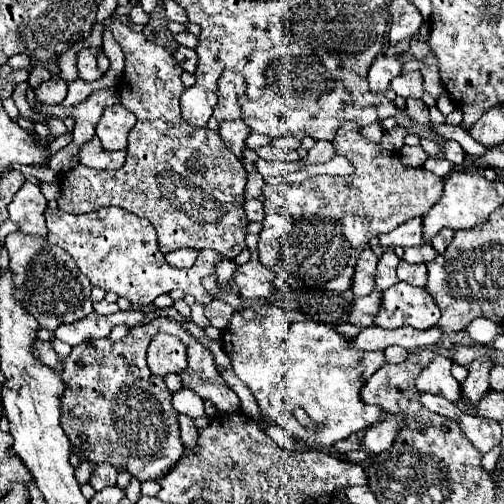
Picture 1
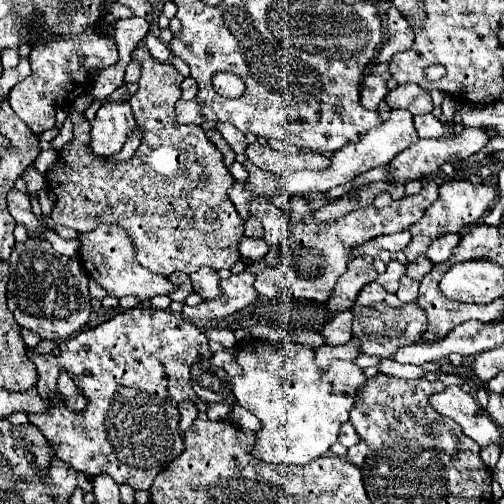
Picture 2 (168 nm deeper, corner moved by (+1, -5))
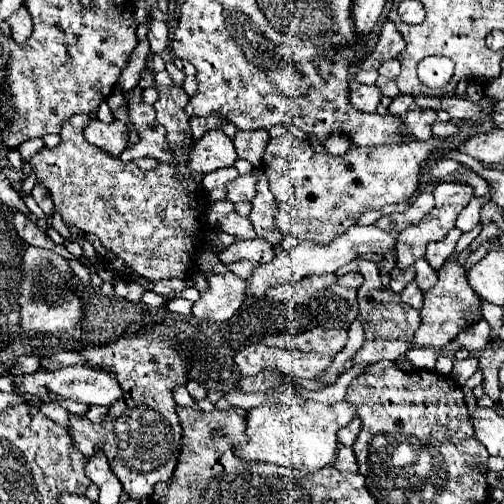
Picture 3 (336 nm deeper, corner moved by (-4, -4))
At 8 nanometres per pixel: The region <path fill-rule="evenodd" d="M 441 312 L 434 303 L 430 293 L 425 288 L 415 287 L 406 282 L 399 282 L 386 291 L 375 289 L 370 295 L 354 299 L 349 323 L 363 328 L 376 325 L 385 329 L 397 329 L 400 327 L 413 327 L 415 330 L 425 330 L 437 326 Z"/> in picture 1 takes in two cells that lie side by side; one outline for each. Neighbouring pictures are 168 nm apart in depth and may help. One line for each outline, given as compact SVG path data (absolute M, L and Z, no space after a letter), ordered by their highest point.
M399 282L383 291L380 312L376 315L374 325L385 329L413 327L415 330L425 330L437 326L441 312L434 303L430 293L425 288L415 287L406 282Z
M375 289L370 295L355 298L349 315L349 323L363 328L374 325L374 320L382 305L382 294L383 291Z

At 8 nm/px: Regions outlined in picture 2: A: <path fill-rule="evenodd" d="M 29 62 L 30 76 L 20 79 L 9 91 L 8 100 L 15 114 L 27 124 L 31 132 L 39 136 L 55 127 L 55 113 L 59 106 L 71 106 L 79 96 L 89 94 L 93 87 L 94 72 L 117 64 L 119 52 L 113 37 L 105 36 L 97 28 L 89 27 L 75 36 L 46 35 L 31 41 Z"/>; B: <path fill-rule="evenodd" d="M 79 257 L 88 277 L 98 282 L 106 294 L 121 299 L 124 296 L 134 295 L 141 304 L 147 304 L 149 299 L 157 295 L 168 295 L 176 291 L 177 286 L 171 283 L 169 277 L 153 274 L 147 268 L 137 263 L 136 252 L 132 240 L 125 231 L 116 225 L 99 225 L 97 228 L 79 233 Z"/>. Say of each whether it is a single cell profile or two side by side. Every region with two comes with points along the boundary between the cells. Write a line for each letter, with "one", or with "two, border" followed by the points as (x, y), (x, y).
A: one
B: one

